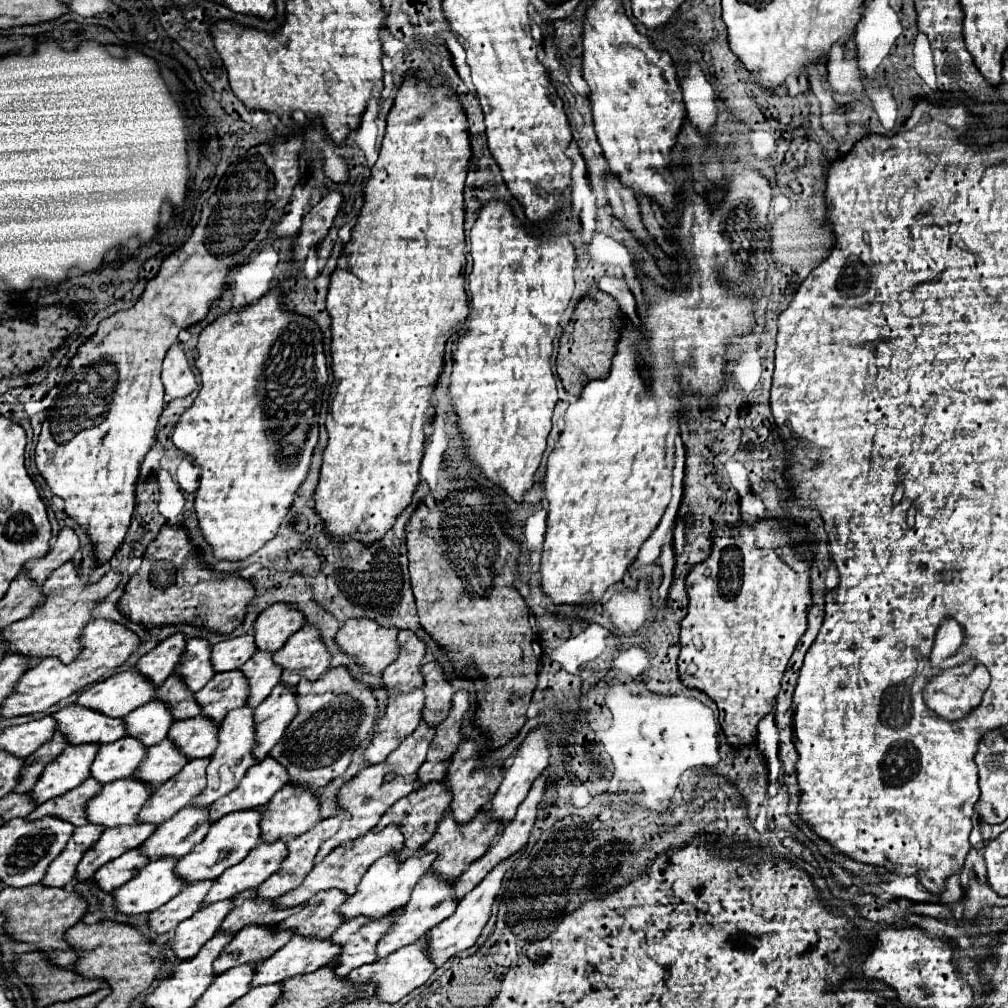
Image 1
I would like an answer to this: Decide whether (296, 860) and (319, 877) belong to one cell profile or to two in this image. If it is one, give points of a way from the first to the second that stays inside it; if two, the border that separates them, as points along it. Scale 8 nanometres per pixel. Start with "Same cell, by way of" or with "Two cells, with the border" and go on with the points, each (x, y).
Two cells, with the border (274, 900), (299, 887), (305, 880), (305, 877), (313, 870), (316, 863)

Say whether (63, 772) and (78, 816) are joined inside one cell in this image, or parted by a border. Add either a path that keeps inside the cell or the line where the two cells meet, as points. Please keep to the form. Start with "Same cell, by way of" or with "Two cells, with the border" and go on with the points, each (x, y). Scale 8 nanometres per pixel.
Two cells, with the border (38, 804), (67, 793), (71, 789), (75, 789), (75, 787), (82, 785), (91, 776)

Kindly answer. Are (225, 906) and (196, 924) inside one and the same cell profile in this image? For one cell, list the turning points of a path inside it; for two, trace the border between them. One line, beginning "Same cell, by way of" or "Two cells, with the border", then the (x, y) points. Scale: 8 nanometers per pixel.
Same cell, by way of (211, 916)

